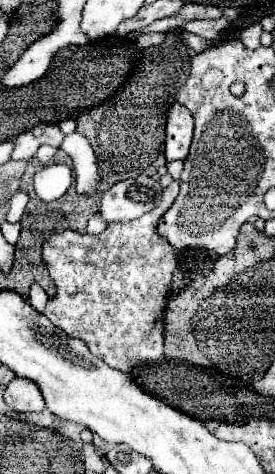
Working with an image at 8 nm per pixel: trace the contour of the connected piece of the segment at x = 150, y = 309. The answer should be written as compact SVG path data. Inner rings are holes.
M179 180L165 190L161 204L131 222L107 224L99 236L61 232L43 244L43 264L55 284L55 296L47 302L45 316L71 338L79 338L109 366L125 372L141 362L161 362L163 356L163 308L179 254L157 234L157 218L179 194Z

